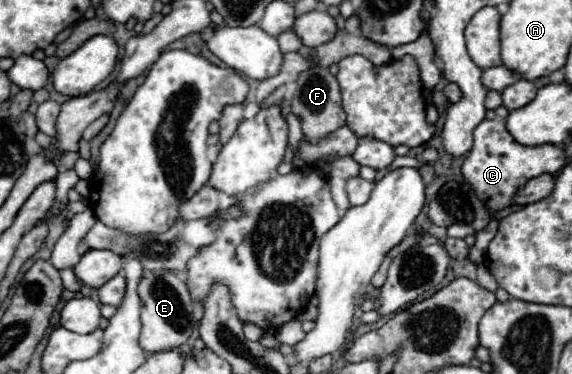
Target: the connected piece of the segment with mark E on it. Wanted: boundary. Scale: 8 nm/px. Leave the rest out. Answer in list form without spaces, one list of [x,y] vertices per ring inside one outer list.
[[[167,271],[161,277],[157,275],[145,275],[139,283],[139,299],[141,299],[141,337],[139,345],[147,353],[161,353],[181,347],[193,333],[195,319],[193,319],[193,299],[189,295],[189,289],[185,281],[181,281],[175,273]]]

